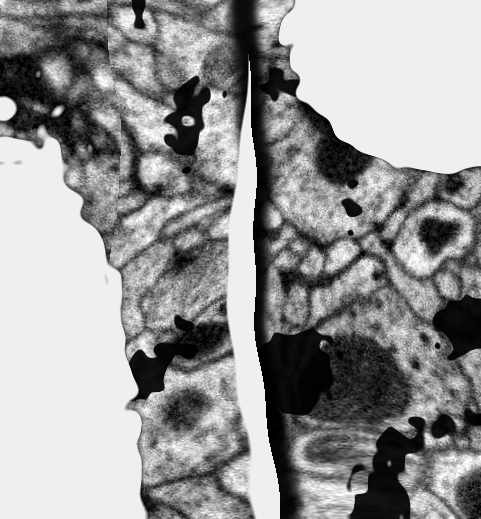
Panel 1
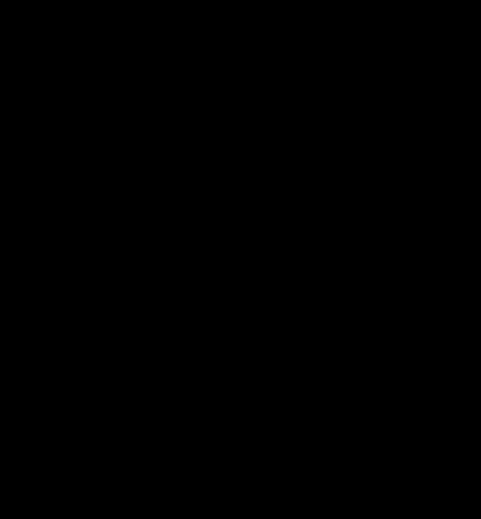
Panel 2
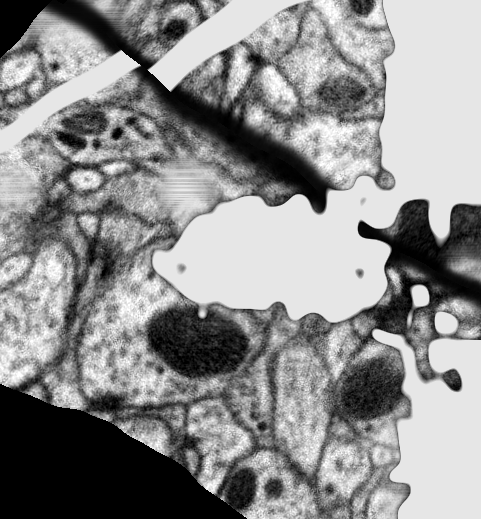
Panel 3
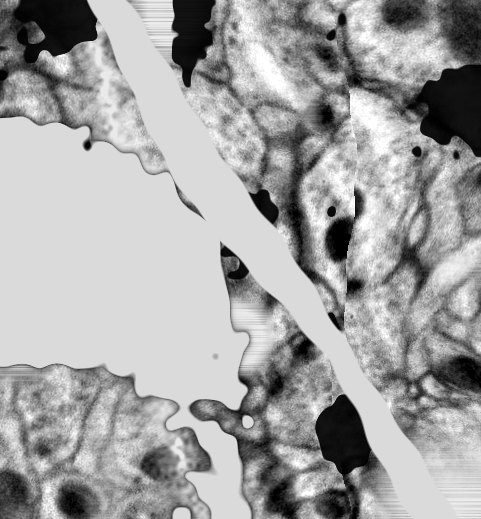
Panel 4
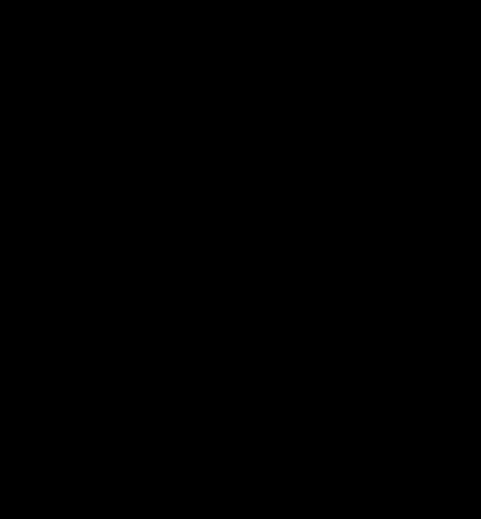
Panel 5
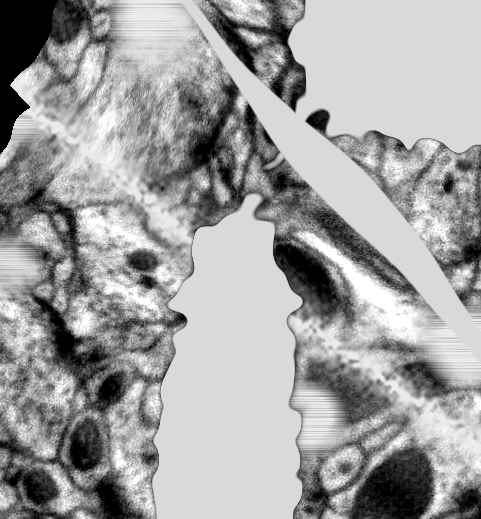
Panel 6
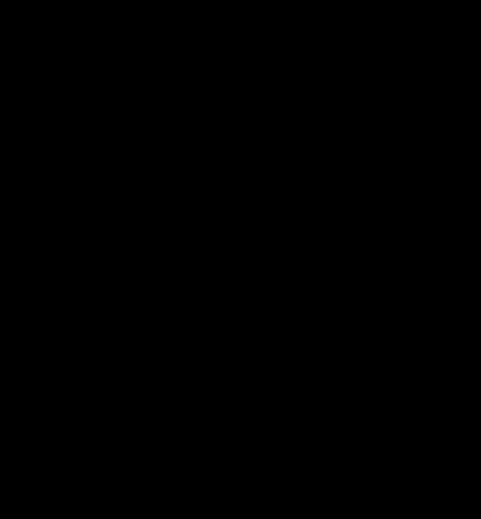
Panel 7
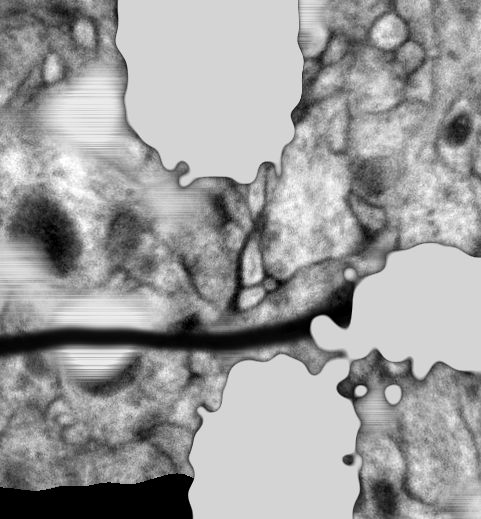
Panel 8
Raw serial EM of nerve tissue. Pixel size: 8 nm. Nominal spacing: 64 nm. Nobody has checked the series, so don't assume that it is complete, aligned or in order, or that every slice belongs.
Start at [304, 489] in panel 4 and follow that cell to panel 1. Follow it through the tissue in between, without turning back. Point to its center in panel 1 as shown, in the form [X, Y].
[433, 236]

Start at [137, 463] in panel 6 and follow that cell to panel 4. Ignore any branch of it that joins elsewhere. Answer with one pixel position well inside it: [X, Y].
[260, 57]

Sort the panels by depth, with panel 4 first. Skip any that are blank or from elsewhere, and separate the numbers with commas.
4, 6, 1, 8, 3

